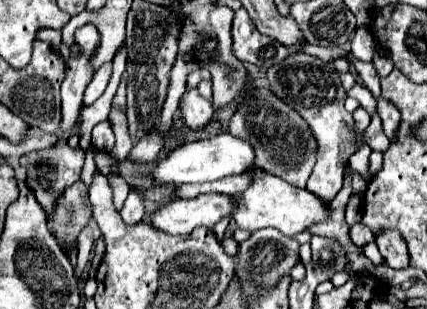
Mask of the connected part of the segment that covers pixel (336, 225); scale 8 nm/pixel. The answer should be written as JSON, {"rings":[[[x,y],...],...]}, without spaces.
{"rings":[[[346,167],[346,175],[344,177],[344,187],[340,189],[340,193],[332,199],[332,215],[330,219],[318,223],[318,225],[312,225],[308,227],[308,231],[312,235],[320,235],[320,237],[328,237],[332,241],[338,241],[344,251],[346,252],[356,252],[359,255],[364,255],[361,247],[356,246],[349,235],[349,227],[346,227],[344,223],[344,207],[348,203],[348,197],[350,197],[350,183],[352,183],[352,171],[351,167]]]}

